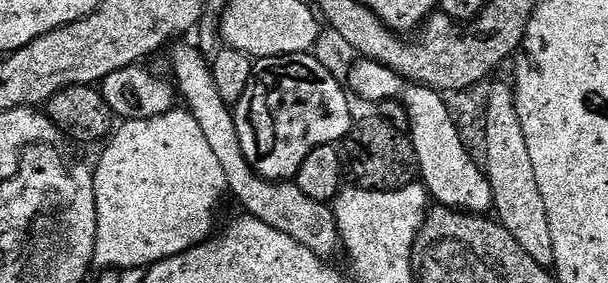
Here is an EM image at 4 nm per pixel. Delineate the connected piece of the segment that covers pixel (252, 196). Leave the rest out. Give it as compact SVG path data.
M178 42L173 45L174 53L170 60L174 63L173 83L177 95L185 107L196 118L200 131L208 141L208 146L220 158L220 166L224 169L226 186L231 197L238 199L241 211L248 216L260 218L260 222L268 222L272 230L280 230L280 234L288 234L288 238L296 238L300 246L308 246L317 256L334 258L340 252L338 223L330 204L316 202L316 198L308 198L304 190L300 190L294 182L275 182L265 180L260 174L250 169L250 164L240 150L240 138L236 134L236 122L231 105L220 98L220 90L216 90L216 82L212 78L211 61L206 60L190 44Z

